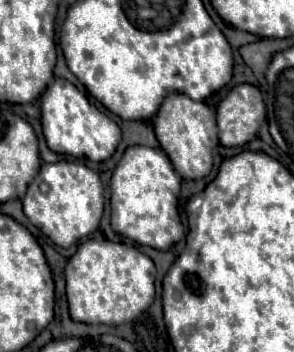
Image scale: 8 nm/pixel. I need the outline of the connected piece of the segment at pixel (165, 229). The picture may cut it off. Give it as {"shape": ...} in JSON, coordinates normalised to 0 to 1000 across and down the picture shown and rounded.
{"shape":[[[493,412],[432,418],[432,429],[418,435],[378,503],[378,645],[384,656],[466,696],[500,696],[500,702],[548,707],[548,713],[575,707],[629,662],[616,616],[609,616],[609,594],[602,594],[609,537],[616,537],[616,503],[595,491],[588,469],[575,463],[568,440],[548,423],[520,423]]]}

